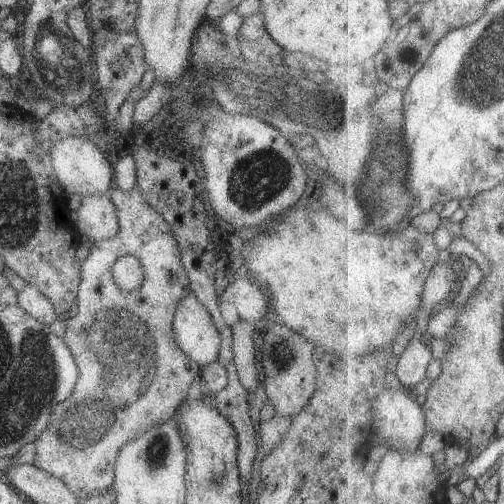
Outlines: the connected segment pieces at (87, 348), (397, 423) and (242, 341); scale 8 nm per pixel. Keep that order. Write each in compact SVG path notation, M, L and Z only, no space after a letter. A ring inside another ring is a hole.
M113 186L107 191L107 198L113 206L115 206L115 215L117 216L118 230L115 236L107 238L107 240L95 241L91 243L89 255L83 262L80 262L80 280L77 288L77 300L78 310L75 316L68 318L64 317L65 324L64 342L68 346L69 350L74 356L78 375L76 378L76 385L73 388L73 392L59 404L56 404L52 408L52 415L50 416L50 423L44 429L42 433L39 433L33 440L36 453L34 454L33 464L44 470L46 473L57 477L67 488L78 498L88 497L90 495L99 494L107 498L110 493L111 484L114 481L114 460L118 455L118 450L122 444L128 442L128 440L134 439L137 433L148 429L151 425L165 422L167 419L176 415L176 411L187 398L187 390L191 386L191 382L195 380L195 376L199 374L201 369L196 362L193 362L186 354L183 354L173 340L172 332L172 319L175 313L175 306L177 302L189 294L190 287L189 282L182 266L181 254L175 241L175 238L171 235L167 222L161 219L161 216L154 213L149 207L149 204L143 199L142 193L136 186L133 186L131 190L122 190L116 186ZM126 255L137 256L141 269L143 270L143 282L137 290L133 292L121 292L117 286L113 283L112 278L112 266L117 258Z
M407 389L387 390L379 394L373 400L371 414L373 414L374 433L379 434L380 438L392 444L388 449L417 450L421 446L421 440L427 431L426 414L423 412L422 406L417 404L414 394Z
M240 320L230 327L232 334L232 355L239 382L247 393L252 393L260 381L257 379L255 359L257 342L253 339L254 326Z

